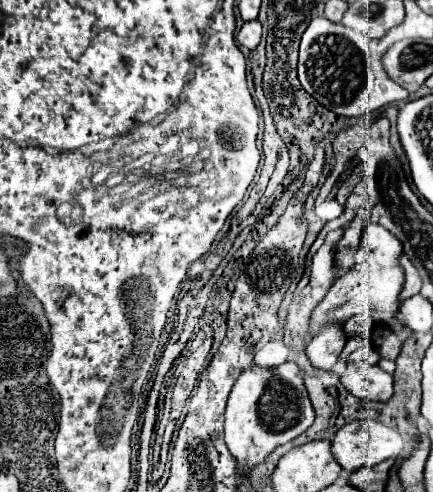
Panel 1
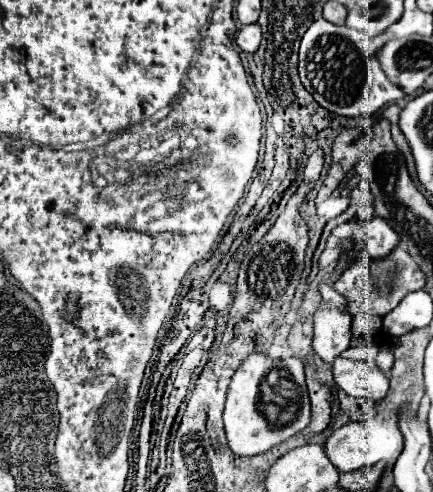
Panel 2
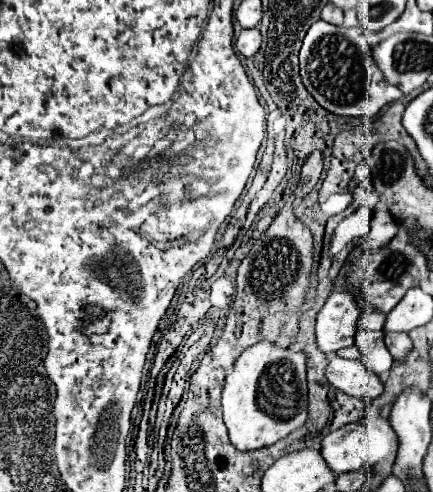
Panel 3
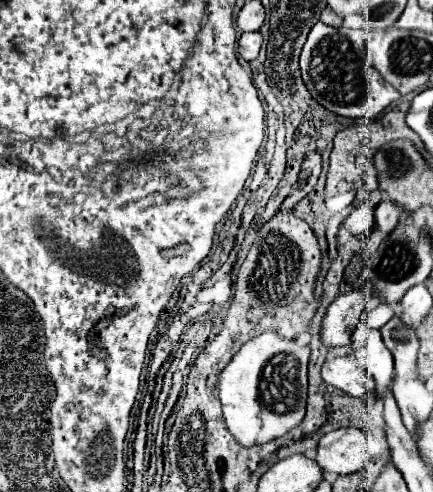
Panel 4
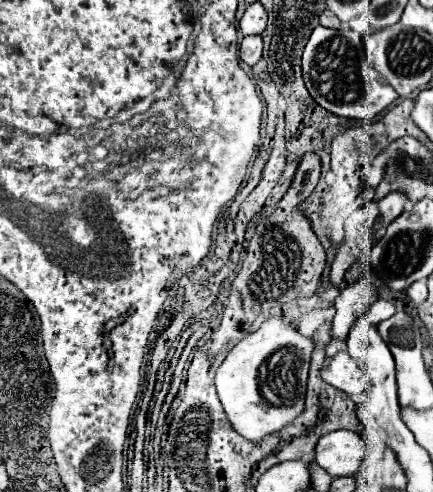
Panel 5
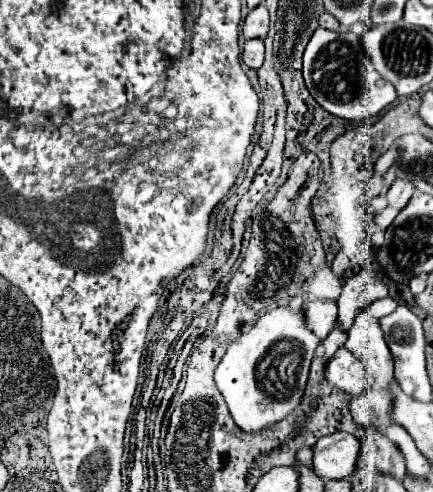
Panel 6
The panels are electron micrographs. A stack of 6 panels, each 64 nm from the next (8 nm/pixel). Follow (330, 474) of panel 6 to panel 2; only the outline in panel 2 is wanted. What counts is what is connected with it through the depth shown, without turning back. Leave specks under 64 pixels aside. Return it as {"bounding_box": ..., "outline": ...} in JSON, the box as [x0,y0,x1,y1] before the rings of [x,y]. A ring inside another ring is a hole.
{"bounding_box":[326,420,404,472],"outline":[[[366,420],[366,422],[350,422],[338,430],[334,430],[328,440],[326,440],[326,454],[332,460],[332,464],[336,464],[336,468],[340,472],[352,472],[352,470],[360,470],[366,466],[372,466],[376,462],[382,460],[392,460],[398,458],[402,452],[402,442],[404,436],[400,436],[398,428],[388,428],[384,424],[378,424],[374,420]]]}

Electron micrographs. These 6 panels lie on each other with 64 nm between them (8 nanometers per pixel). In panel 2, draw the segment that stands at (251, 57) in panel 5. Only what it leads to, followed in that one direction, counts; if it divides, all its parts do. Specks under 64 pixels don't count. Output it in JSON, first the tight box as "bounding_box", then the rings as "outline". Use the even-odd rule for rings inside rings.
{"bounding_box":[236,24,262,54],"outline":[[[248,24],[248,26],[244,26],[244,28],[238,32],[238,36],[236,36],[236,44],[238,44],[244,52],[248,52],[248,54],[252,54],[252,52],[258,50],[260,40],[262,40],[260,24]]]}

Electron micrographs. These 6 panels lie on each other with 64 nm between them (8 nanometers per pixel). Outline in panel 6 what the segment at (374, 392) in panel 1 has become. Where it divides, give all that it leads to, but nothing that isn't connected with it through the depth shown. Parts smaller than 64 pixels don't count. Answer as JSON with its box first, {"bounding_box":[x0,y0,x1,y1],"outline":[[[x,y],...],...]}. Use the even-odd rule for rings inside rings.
{"bounding_box":[324,348,370,396],"outline":[[[340,348],[332,356],[332,360],[326,362],[324,376],[326,376],[328,384],[348,392],[350,396],[364,394],[370,384],[364,364],[356,356],[352,356],[346,348]]]}

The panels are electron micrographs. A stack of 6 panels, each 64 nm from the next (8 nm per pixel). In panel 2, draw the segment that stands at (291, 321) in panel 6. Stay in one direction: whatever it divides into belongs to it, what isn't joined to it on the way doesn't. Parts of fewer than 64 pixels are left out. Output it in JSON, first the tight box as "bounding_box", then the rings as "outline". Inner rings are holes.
{"bounding_box":[224,354,310,456],"outline":[[[252,354],[236,370],[224,408],[228,446],[236,456],[264,454],[290,436],[302,432],[310,422],[310,398],[304,382],[304,364],[298,358],[270,360]]]}

